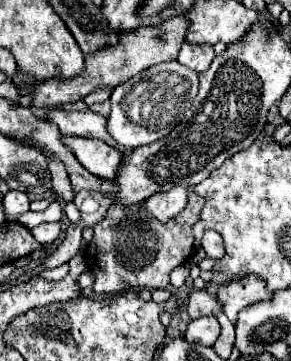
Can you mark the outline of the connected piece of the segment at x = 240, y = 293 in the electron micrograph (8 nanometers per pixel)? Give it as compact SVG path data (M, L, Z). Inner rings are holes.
M248 274L240 280L232 280L230 284L220 286L216 296L222 302L228 320L236 322L236 316L242 308L246 308L248 304L256 304L260 300L268 300L274 296L274 292L268 292L266 282L260 276Z

